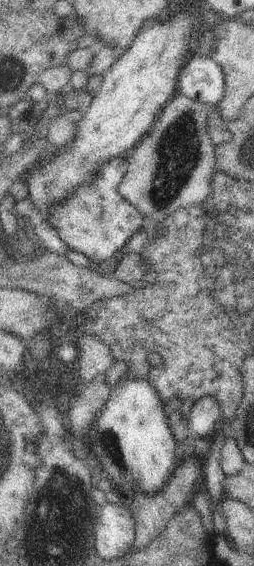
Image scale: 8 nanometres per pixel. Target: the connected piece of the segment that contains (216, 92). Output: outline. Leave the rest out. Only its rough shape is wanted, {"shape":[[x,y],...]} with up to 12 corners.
{"shape":[[196,55],[179,92],[219,106],[228,93],[225,69]]}

